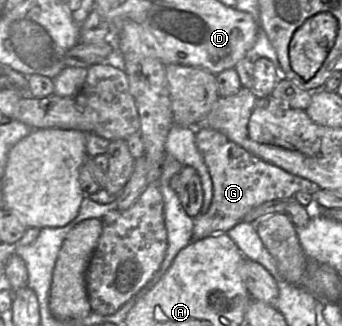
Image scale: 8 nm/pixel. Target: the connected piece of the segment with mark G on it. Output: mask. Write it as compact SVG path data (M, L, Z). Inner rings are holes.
M204 125L195 129L197 148L202 154L212 178L213 198L207 212L194 219L193 240L227 233L244 221L249 211L265 202L291 199L299 191L313 195L320 190L316 183L264 161L216 129Z

